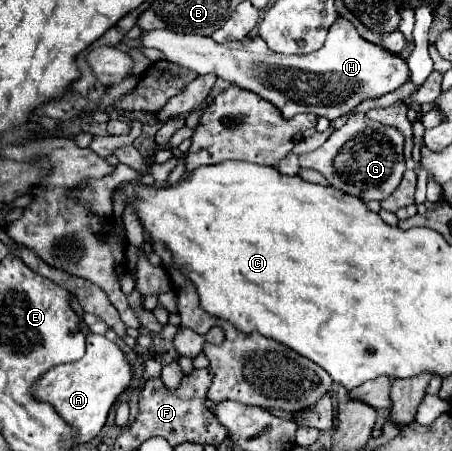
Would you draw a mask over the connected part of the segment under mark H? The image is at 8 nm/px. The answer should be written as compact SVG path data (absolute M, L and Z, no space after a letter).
M337 18L331 24L325 44L313 54L283 56L273 52L259 36L217 44L207 36L179 34L171 30L143 32L141 44L161 50L165 58L177 66L197 74L215 74L259 94L279 108L285 118L293 118L299 112L313 112L315 116L335 120L351 112L359 102L393 92L409 80L409 66L401 56L363 40L355 26L345 18Z

